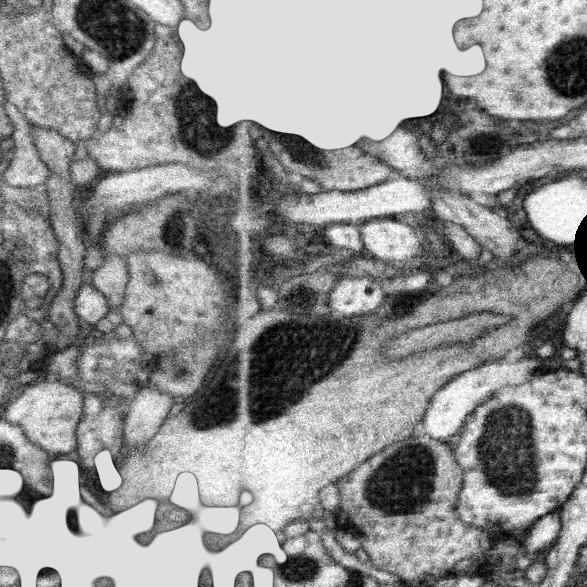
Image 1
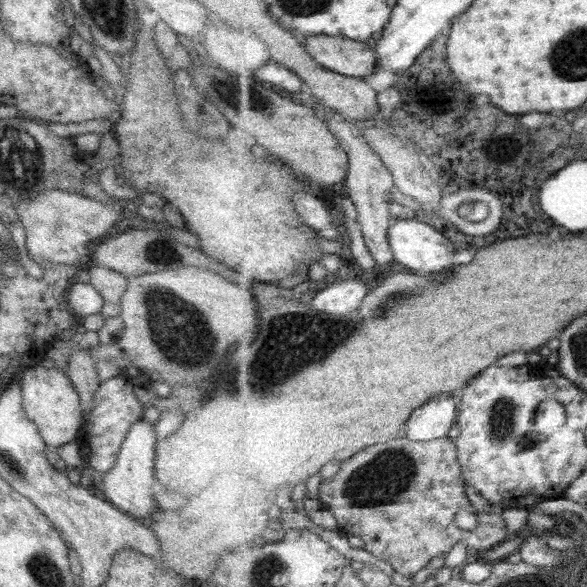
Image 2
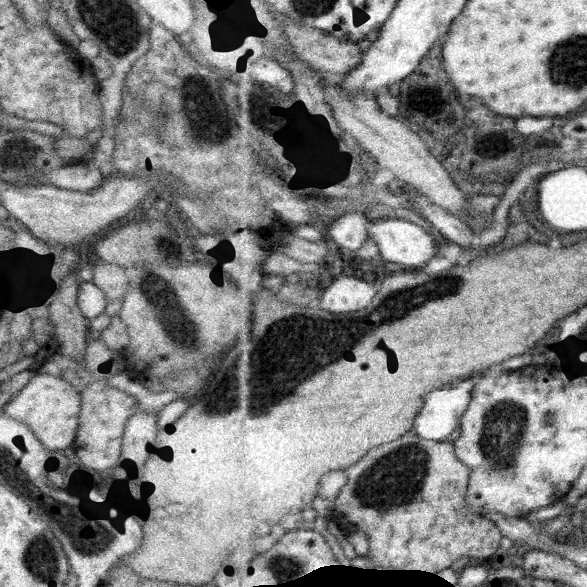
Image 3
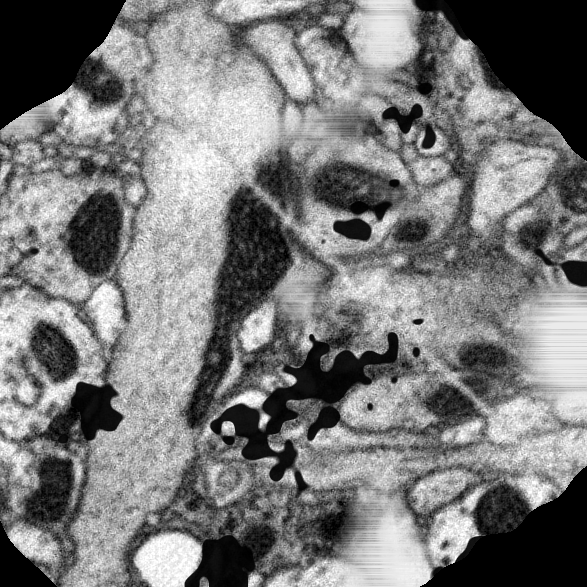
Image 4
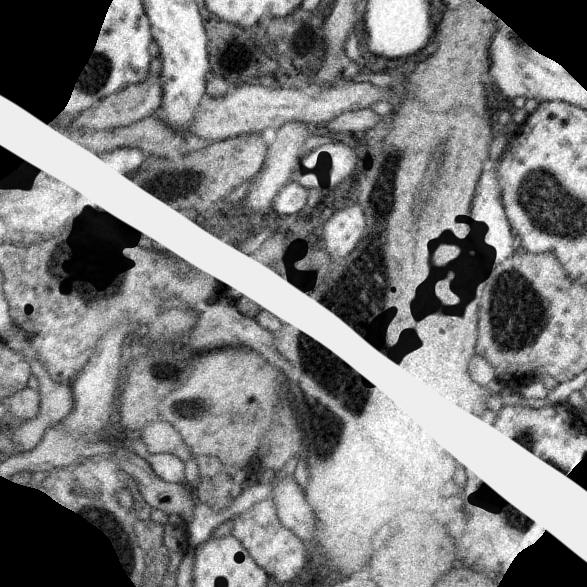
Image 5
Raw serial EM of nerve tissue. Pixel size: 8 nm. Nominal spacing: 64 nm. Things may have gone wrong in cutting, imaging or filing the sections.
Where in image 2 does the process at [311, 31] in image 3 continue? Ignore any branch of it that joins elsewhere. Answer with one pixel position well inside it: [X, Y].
[348, 58]

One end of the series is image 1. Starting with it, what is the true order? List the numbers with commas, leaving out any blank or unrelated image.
1, 5, 3, 4, 2

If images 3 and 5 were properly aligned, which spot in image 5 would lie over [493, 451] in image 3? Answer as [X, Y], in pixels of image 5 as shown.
[551, 221]

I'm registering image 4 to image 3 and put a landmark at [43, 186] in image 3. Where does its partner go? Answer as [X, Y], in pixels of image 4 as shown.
[545, 188]

